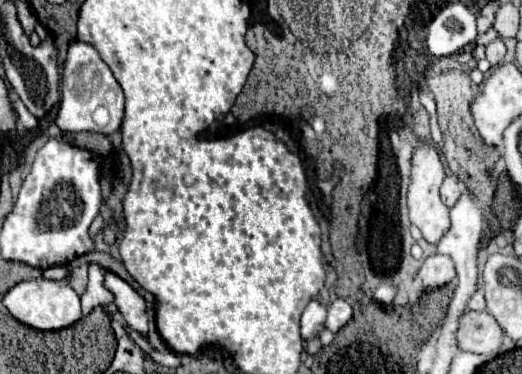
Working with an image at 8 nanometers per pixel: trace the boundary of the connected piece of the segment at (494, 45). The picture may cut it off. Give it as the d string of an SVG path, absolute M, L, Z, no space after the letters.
M500 38L492 40L492 42L486 46L486 58L488 58L488 62L490 62L492 66L498 66L498 64L502 62L504 54L506 54L506 48L504 48L504 42L502 42Z

